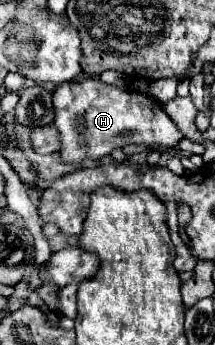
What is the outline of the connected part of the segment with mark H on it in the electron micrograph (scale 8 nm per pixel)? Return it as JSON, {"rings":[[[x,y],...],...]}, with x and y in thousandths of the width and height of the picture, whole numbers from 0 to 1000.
{"rings":[[[391,226],[279,243],[251,261],[242,290],[260,307],[260,365],[288,406],[288,441],[260,452],[298,470],[465,464],[530,429],[577,429],[595,417],[819,423],[856,400],[800,342],[763,330],[735,290],[633,261],[484,243],[465,226]]]}

